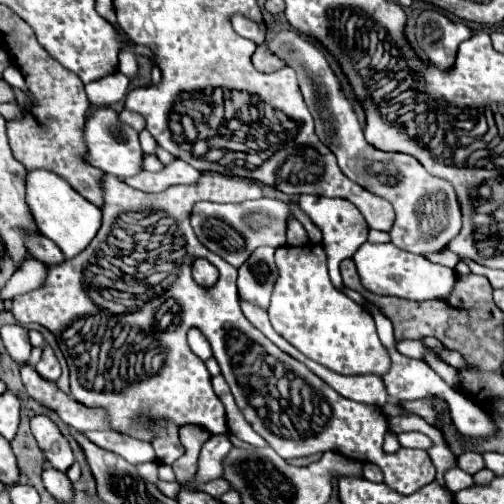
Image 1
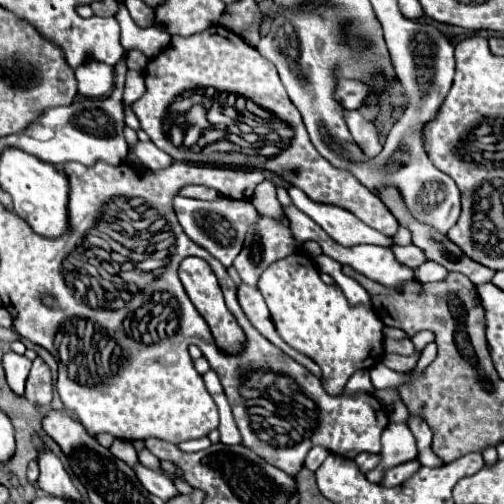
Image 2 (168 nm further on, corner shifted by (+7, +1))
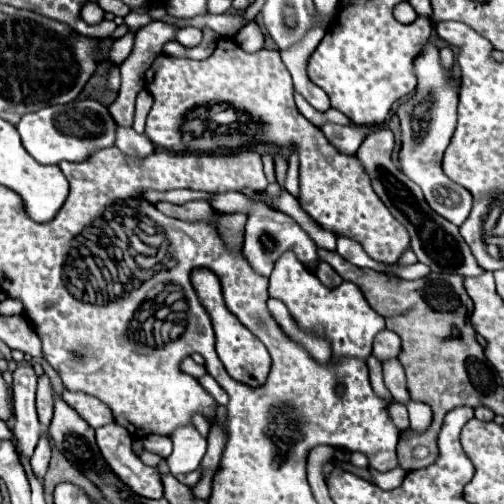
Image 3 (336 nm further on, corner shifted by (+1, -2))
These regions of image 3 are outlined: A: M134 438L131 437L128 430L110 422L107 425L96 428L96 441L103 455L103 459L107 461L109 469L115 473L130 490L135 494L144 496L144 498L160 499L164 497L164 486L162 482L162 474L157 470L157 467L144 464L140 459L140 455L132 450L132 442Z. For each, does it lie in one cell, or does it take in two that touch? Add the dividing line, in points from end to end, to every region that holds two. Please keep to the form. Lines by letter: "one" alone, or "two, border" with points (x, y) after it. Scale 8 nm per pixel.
A: one

